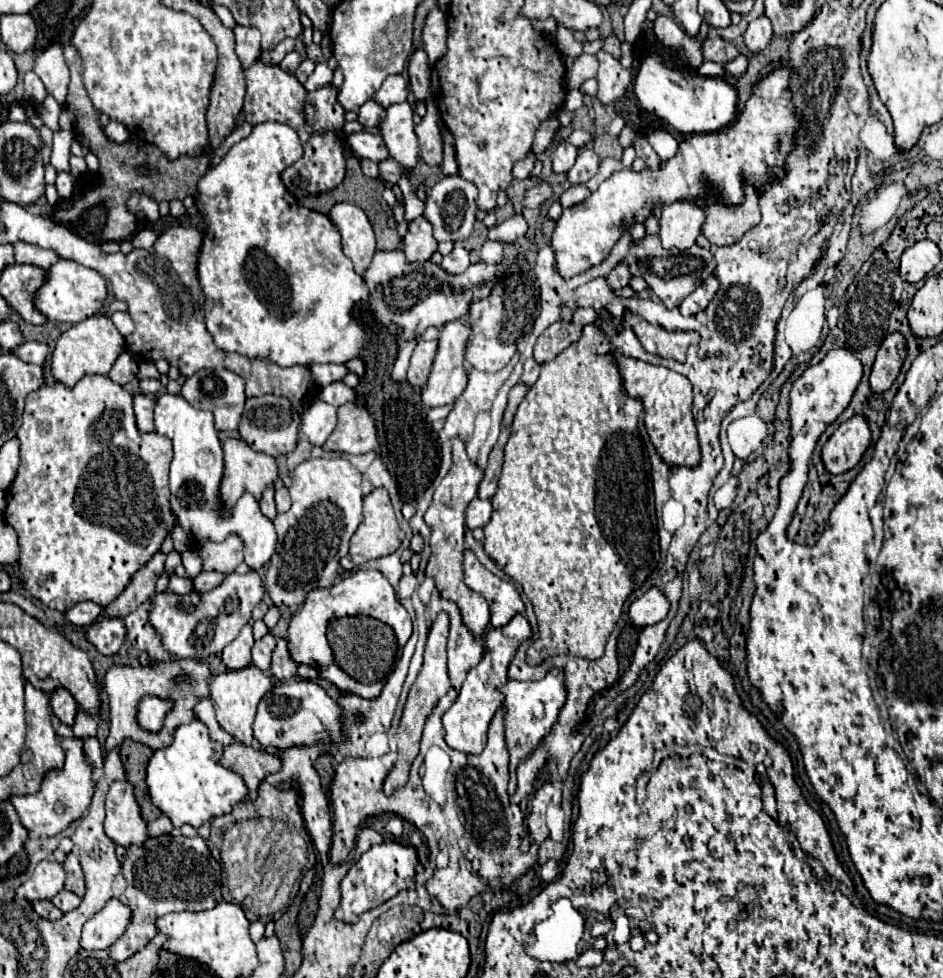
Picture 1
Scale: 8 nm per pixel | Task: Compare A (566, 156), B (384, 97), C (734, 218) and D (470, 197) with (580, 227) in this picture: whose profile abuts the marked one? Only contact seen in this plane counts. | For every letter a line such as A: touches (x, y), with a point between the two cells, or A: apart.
A: apart
B: apart
C: touches (740, 203)
D: apart

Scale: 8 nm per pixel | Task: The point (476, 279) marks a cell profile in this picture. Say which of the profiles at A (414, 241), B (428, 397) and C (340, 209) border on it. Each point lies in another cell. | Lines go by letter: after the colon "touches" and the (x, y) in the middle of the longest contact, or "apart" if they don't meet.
A: touches (414, 261)
B: touches (451, 320)
C: touches (370, 263)

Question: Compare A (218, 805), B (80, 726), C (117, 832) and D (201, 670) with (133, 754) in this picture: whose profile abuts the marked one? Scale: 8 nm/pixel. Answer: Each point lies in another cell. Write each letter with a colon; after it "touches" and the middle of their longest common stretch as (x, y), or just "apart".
A: touches (147, 785)
B: apart
C: touches (136, 799)
D: touches (136, 741)

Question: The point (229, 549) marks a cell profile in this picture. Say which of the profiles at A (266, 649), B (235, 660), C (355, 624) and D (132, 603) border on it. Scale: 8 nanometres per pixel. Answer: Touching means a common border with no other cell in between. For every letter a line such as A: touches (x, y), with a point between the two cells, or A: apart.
A: apart
B: apart
C: apart
D: apart

